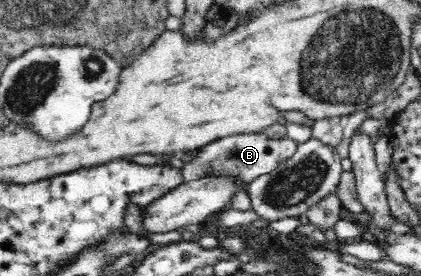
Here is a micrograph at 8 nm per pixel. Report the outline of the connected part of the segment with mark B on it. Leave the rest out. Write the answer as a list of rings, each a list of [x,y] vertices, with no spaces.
[[[263,132],[252,134],[227,135],[214,140],[197,151],[197,155],[190,162],[182,165],[186,181],[199,178],[208,172],[222,172],[222,174],[238,174],[240,182],[250,183],[256,177],[272,171],[279,163],[292,157],[299,143],[288,136],[282,139],[270,139]]]

